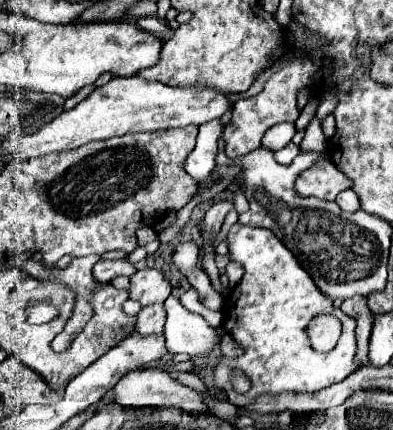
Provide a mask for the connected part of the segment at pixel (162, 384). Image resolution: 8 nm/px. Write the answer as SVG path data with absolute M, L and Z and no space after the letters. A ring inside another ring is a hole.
M133 370L127 372L113 388L111 392L115 394L113 402L127 406L127 408L145 408L145 406L153 406L153 408L179 408L185 412L199 412L205 410L201 396L191 390L189 386L181 384L179 380L175 380L171 374L161 372L161 370Z

